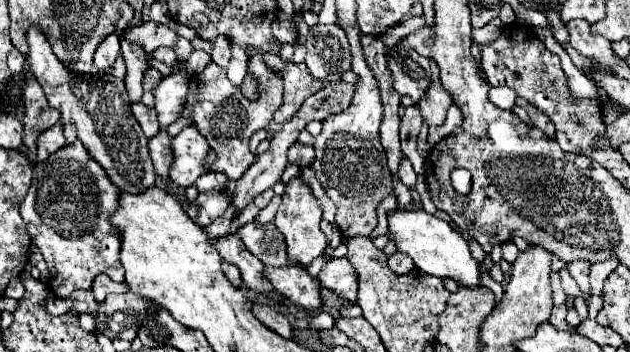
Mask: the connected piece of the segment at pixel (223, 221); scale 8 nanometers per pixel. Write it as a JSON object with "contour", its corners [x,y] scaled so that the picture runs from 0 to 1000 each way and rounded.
{"contour":[[[360,591],[348,619],[341,619],[332,642],[325,642],[322,653],[325,653],[325,665],[332,670],[332,676],[338,676],[338,682],[344,682],[344,676],[351,676],[351,670],[357,670],[360,659],[363,659],[363,642],[367,642],[367,625],[370,625],[370,614],[373,614],[373,597],[367,591]]]}

